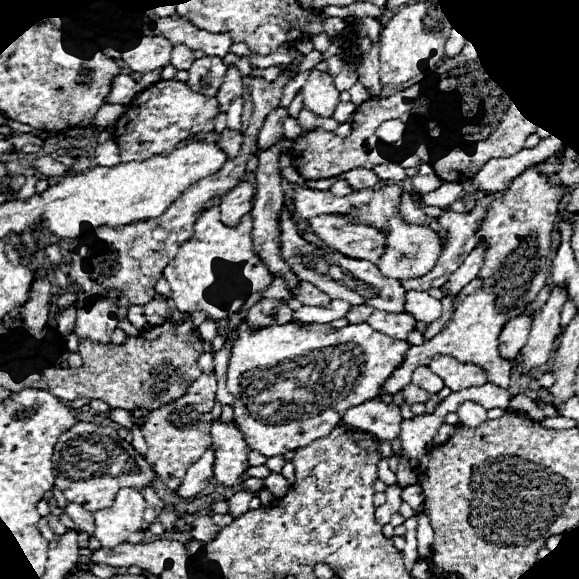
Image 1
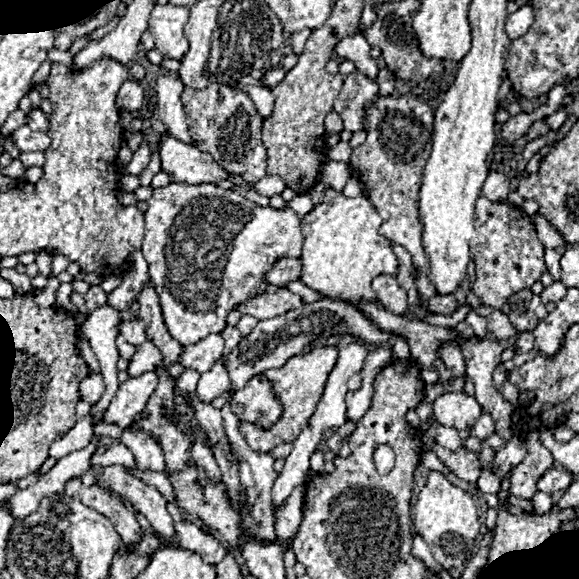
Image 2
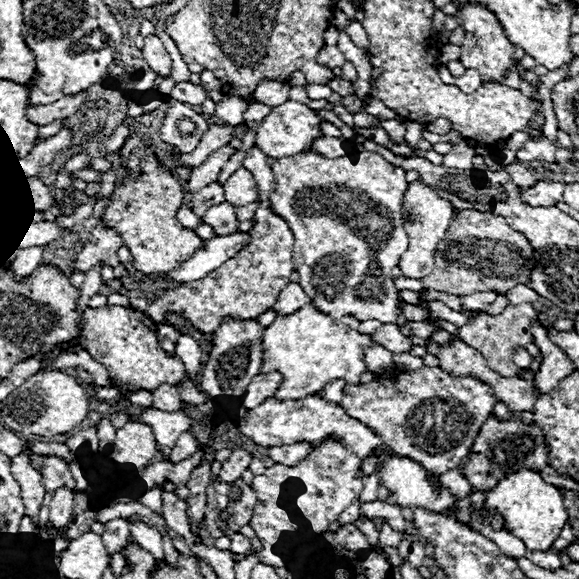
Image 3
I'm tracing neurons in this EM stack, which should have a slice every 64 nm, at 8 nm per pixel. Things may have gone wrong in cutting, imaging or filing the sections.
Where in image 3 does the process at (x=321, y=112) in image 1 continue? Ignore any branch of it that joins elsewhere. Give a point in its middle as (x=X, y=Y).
(x=135, y=444)

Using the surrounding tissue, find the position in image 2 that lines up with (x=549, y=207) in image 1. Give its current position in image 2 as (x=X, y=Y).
(x=235, y=547)

